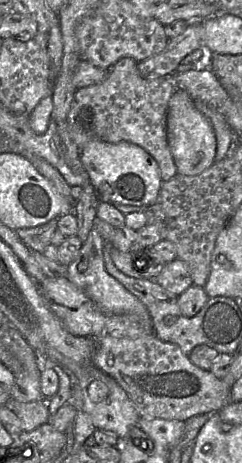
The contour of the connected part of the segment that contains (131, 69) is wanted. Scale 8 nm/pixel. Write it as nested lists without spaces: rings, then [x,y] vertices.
[[[122,57],[101,83],[76,89],[67,116],[69,134],[79,149],[90,141],[136,144],[155,159],[161,179],[168,181],[177,174],[167,139],[168,104],[177,89],[174,75],[144,78],[133,58]]]

